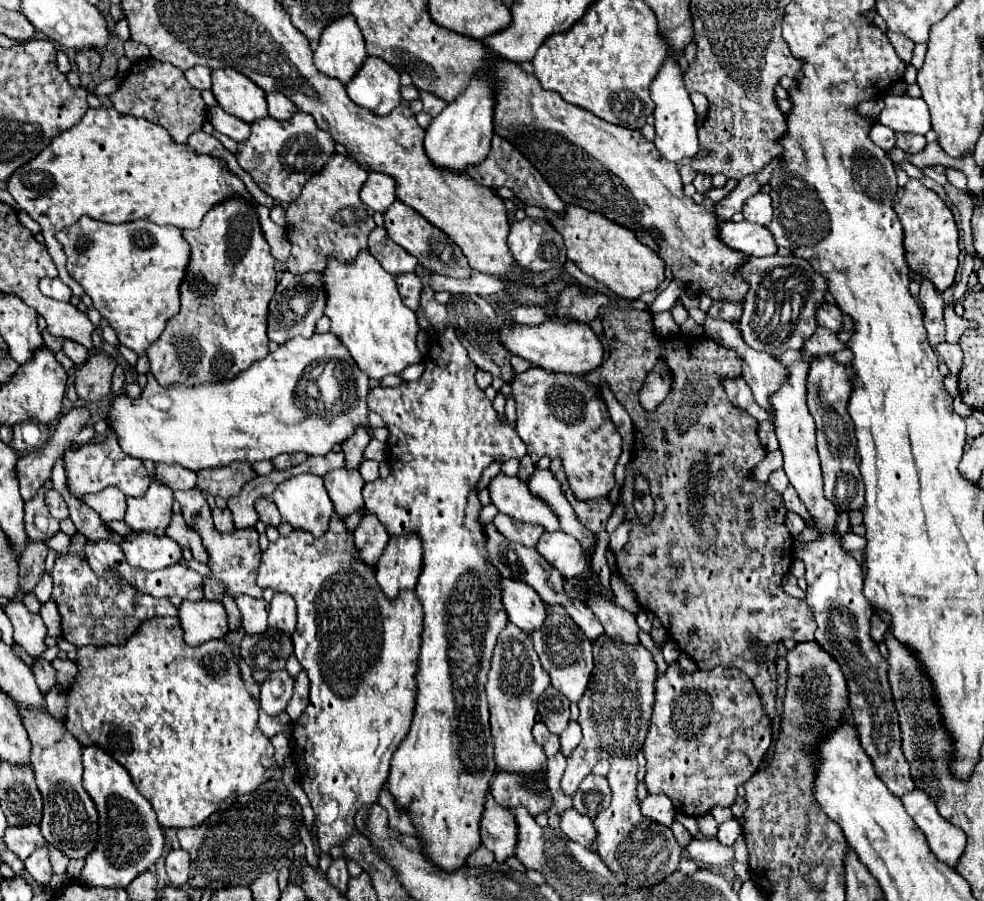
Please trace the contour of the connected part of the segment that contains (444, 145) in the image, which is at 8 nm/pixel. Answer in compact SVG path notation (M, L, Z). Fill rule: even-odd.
M478 75L456 101L448 103L444 111L432 119L430 127L426 129L424 149L428 159L438 169L466 173L466 167L474 167L474 163L482 163L482 159L486 159L492 141L492 93L492 81L486 75Z

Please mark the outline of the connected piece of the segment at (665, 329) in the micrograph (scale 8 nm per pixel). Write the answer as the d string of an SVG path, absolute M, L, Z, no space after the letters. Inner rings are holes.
M662 311L660 317L654 315L654 329L660 331L660 335L676 335L680 331L680 327L674 323L672 319L672 313L670 311Z

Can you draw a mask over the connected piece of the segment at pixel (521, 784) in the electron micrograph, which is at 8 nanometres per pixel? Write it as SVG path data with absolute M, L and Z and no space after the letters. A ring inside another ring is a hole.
M498 773L490 781L490 793L502 807L526 807L530 815L538 815L542 811L548 811L552 805L552 799L548 795L536 795L534 783L538 781L526 781L526 777L510 775L510 773Z

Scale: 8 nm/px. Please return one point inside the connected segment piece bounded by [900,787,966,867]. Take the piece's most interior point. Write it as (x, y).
(945, 840)

